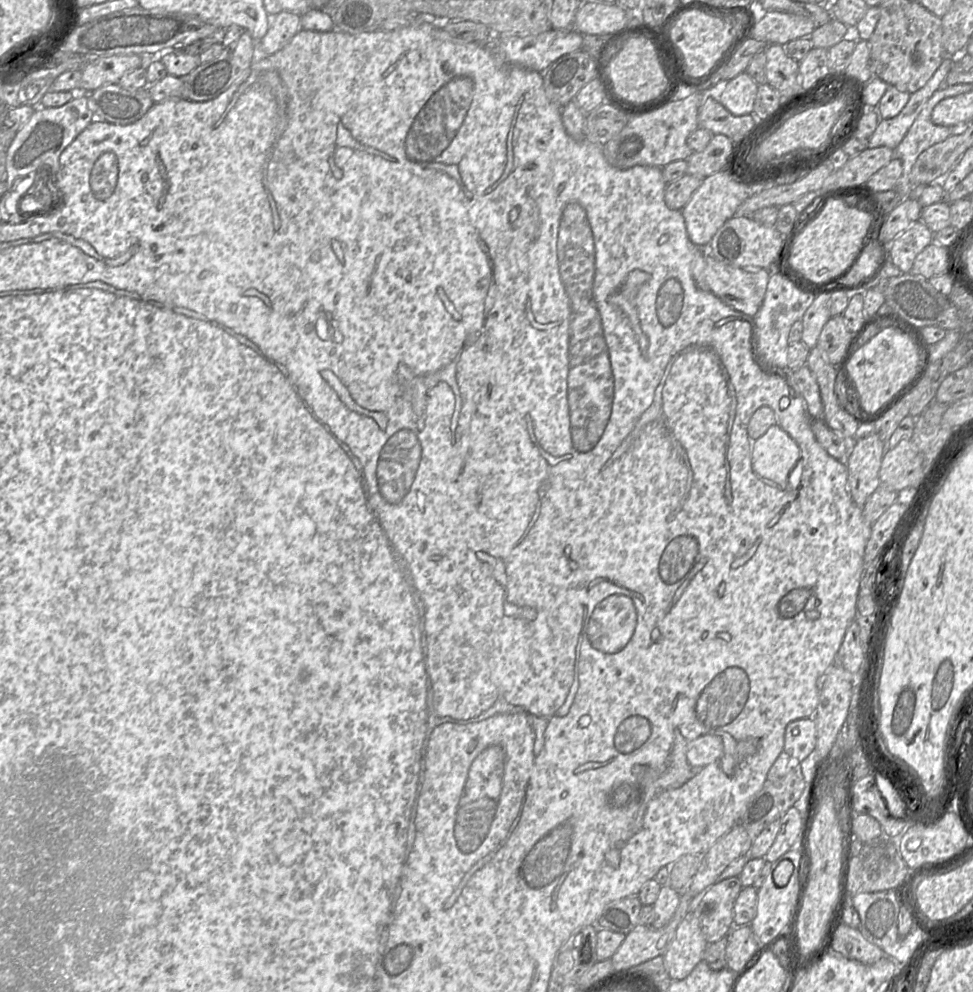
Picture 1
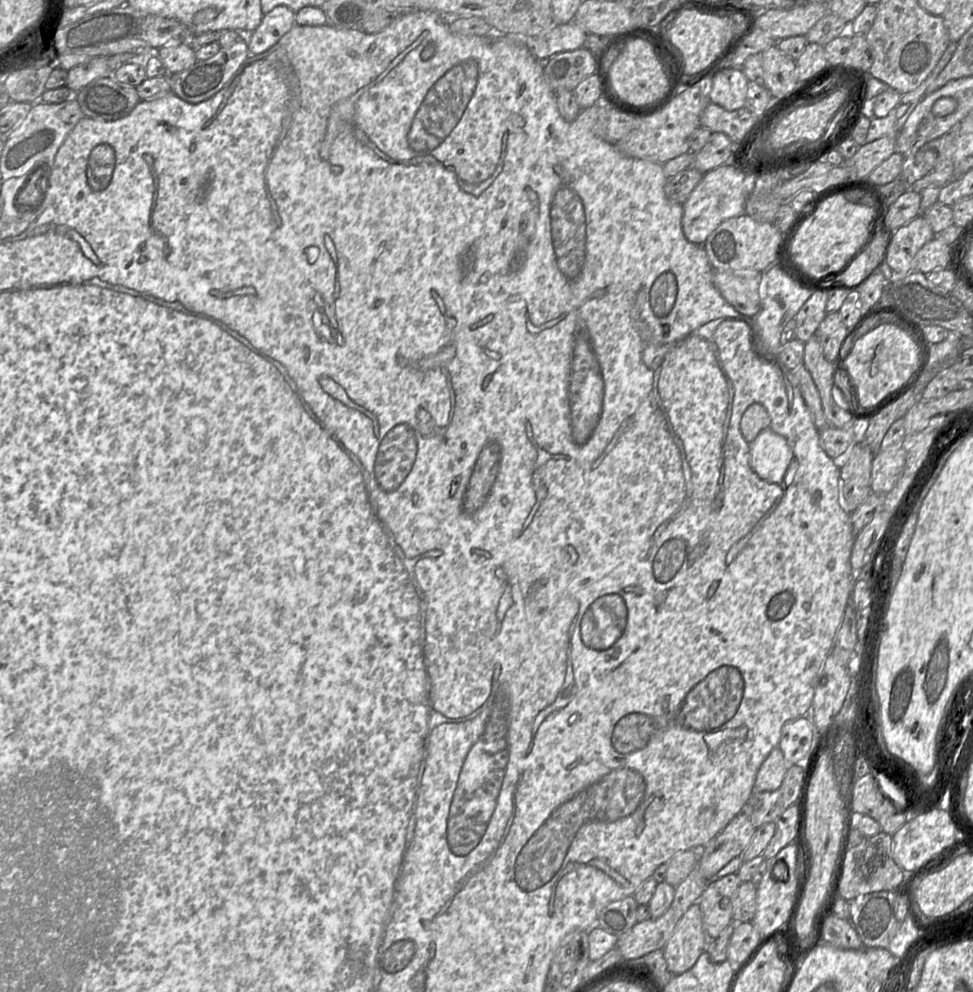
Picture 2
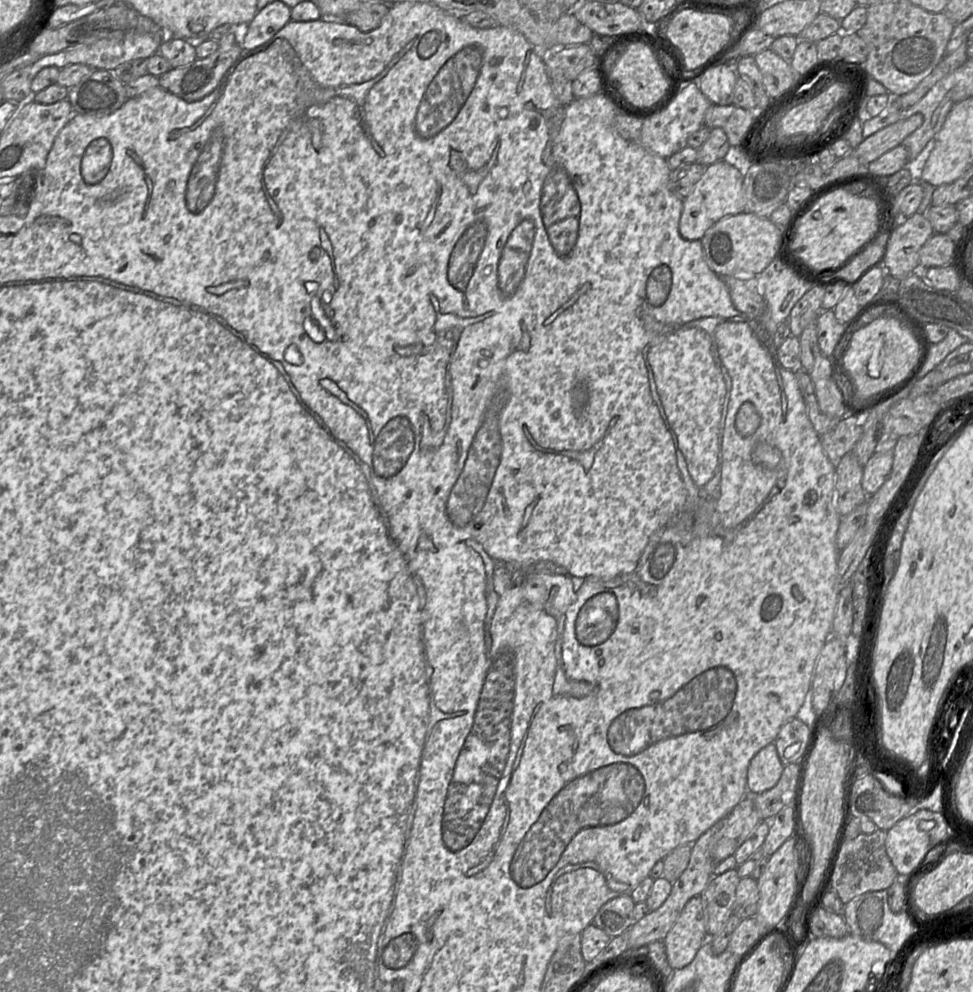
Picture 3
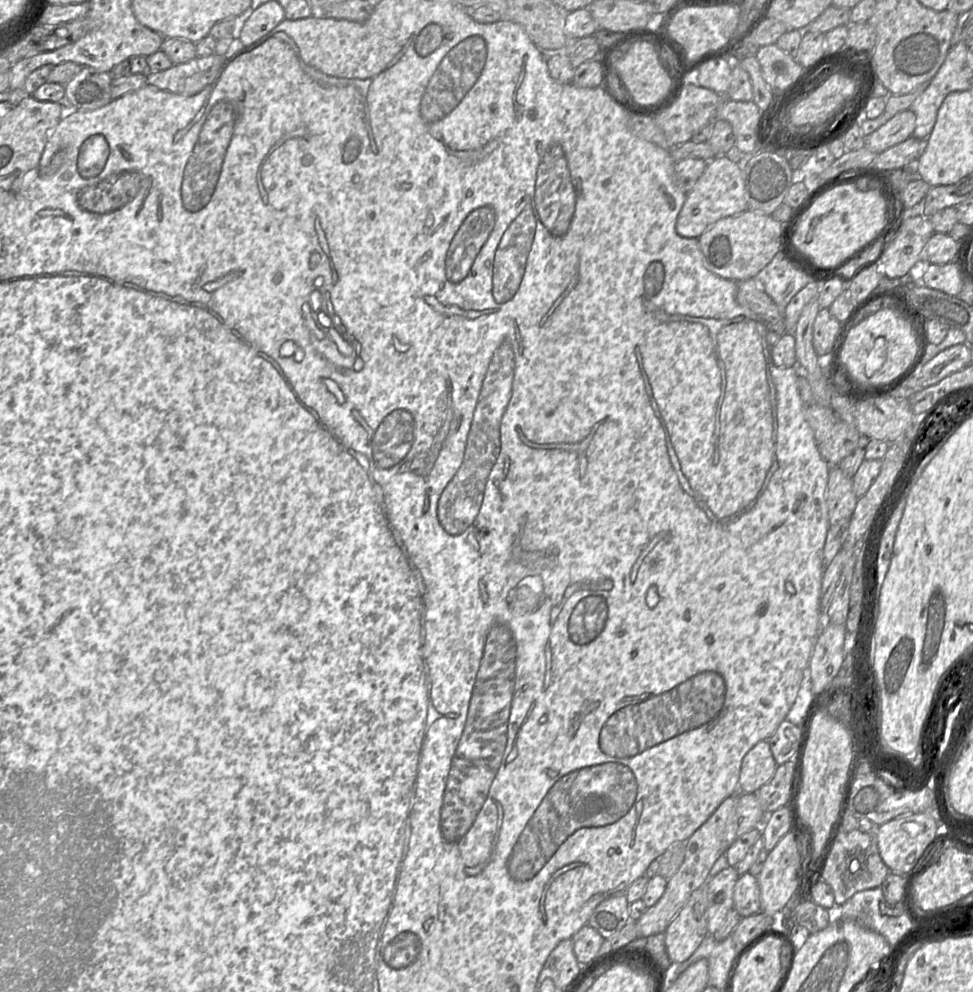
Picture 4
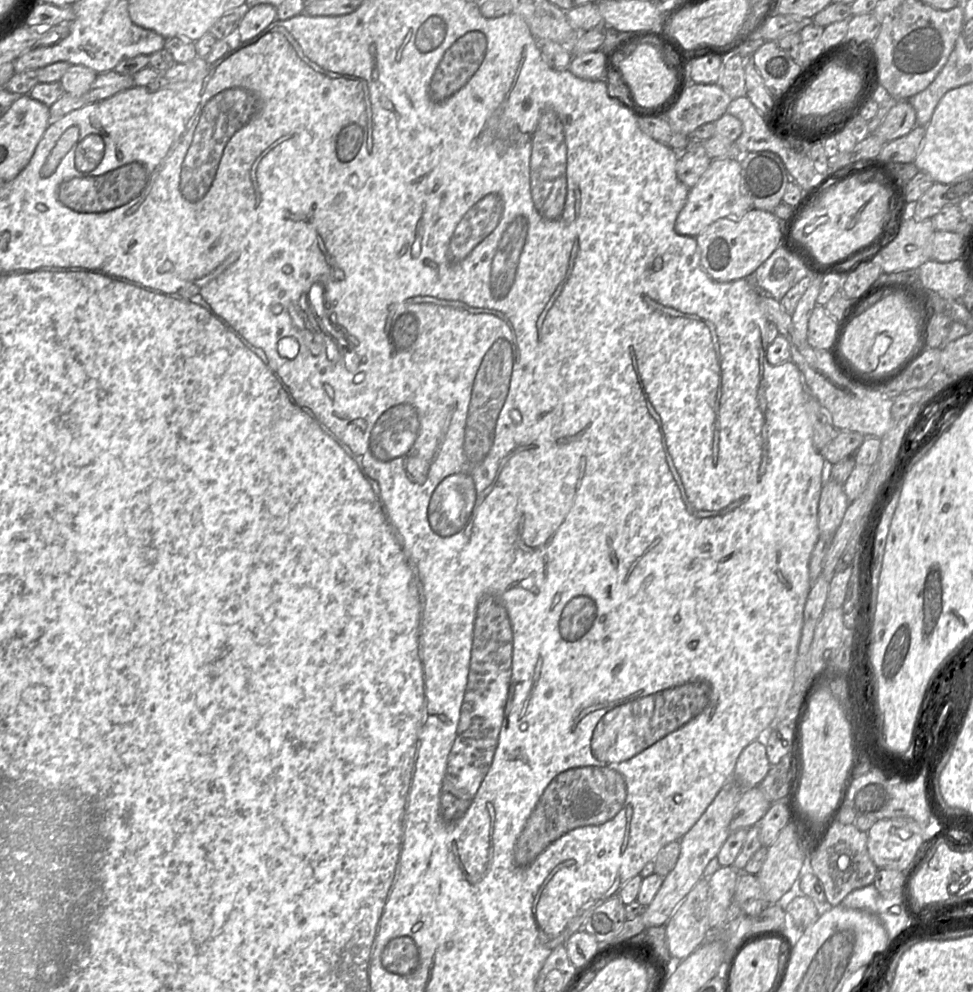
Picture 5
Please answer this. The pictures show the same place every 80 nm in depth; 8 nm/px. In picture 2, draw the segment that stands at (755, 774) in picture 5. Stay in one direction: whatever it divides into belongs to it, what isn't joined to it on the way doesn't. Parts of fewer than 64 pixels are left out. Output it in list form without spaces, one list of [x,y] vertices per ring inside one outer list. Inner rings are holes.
[[[777,746],[768,755],[765,761],[760,766],[754,784],[754,791],[775,791],[777,790],[785,777],[788,768],[794,764],[789,764],[784,758],[783,752]]]

